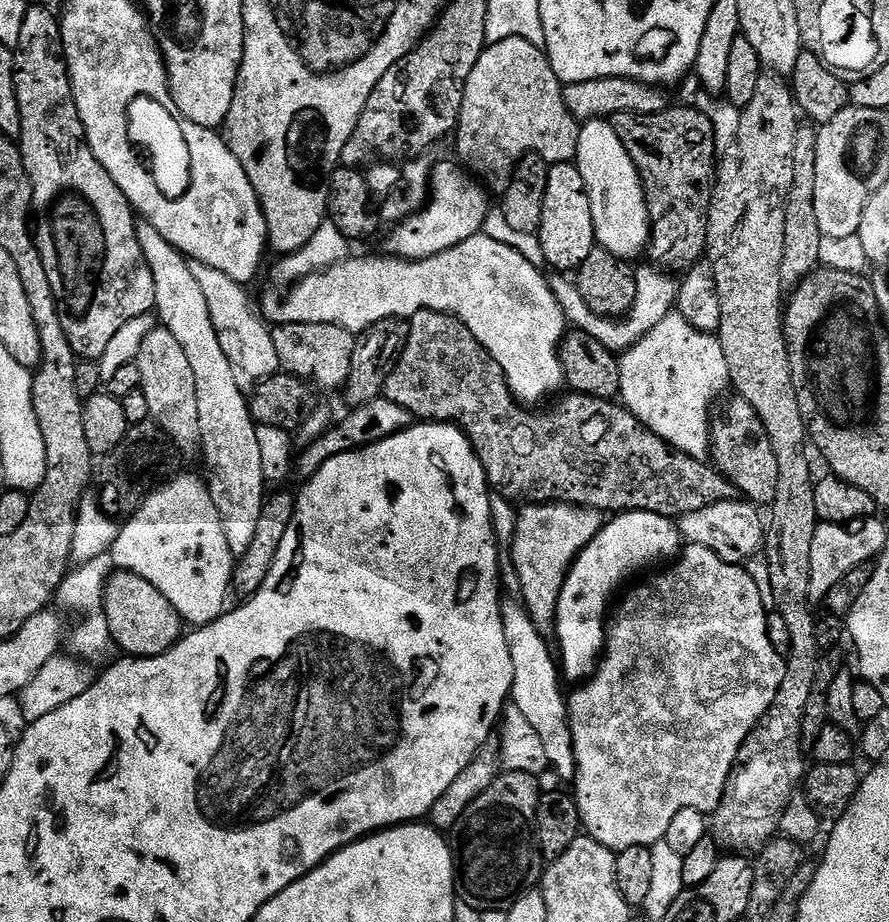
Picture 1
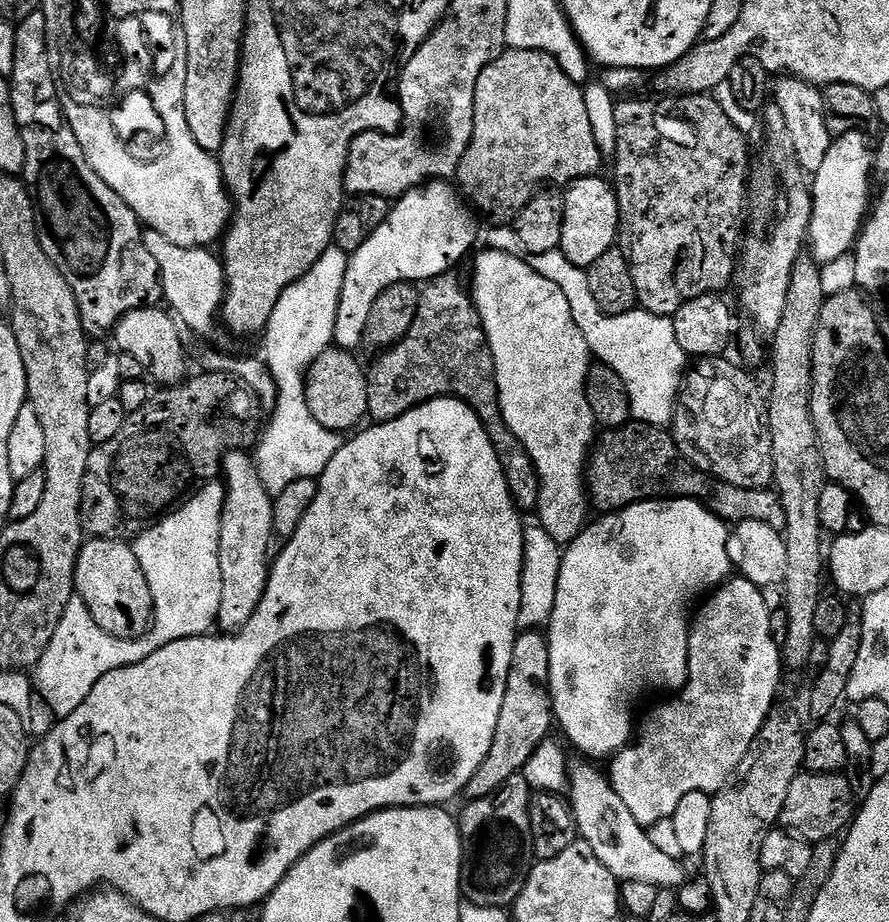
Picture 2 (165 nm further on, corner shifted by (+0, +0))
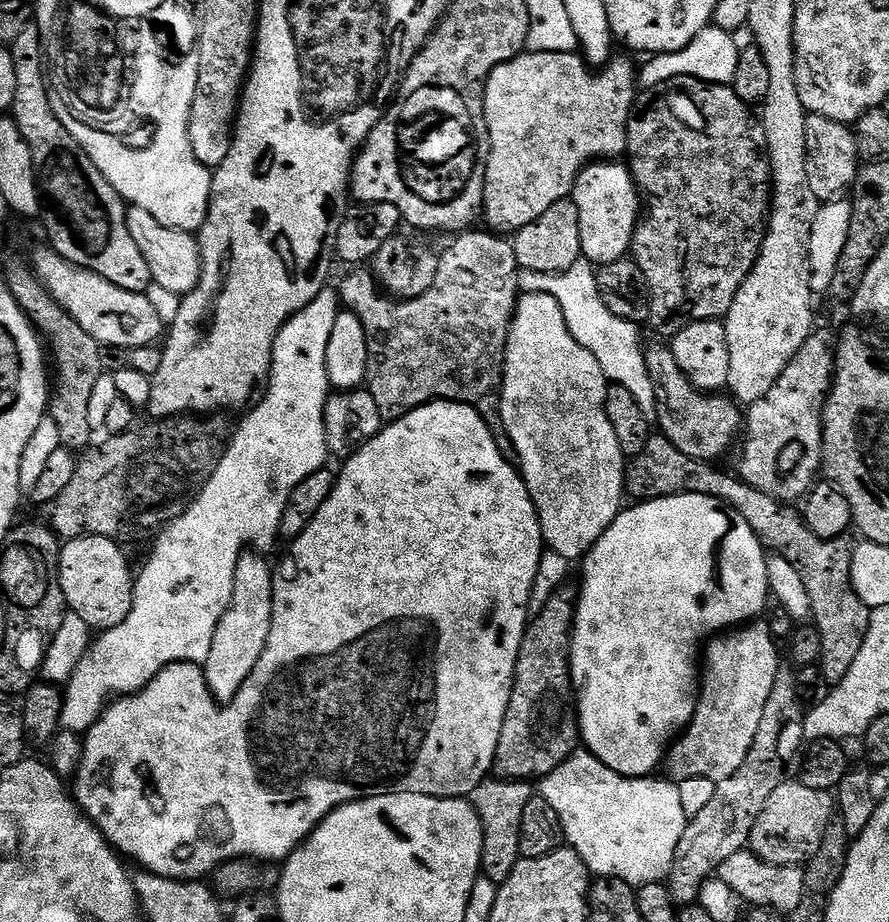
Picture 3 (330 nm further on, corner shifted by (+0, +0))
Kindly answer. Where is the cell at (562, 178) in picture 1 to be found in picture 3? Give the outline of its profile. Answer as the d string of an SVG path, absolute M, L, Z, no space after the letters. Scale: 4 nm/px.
M627 163L589 164L578 174L570 199L578 206L580 250L583 259L589 265L603 266L610 262L618 262L631 253L636 221L642 216L642 201Z

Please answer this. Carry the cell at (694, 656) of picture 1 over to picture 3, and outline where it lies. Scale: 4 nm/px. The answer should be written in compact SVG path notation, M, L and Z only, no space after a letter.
M749 622L739 630L728 630L707 641L702 652L702 683L696 702L694 718L682 735L667 749L666 765L676 782L690 778L710 778L719 781L728 778L744 762L754 734L762 722L762 710L766 710L766 698L774 690L774 678L780 673L782 661L776 653L772 632L761 622Z

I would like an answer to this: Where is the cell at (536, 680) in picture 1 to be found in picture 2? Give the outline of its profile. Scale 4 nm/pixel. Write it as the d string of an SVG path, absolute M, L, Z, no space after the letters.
M584 763L588 764L576 764L573 768L571 765L566 772L566 796L570 801L572 817L576 820L579 839L588 843L598 862L602 862L602 866L606 866L606 870L610 870L617 881L650 882L658 889L681 888L686 882L684 868L679 864L681 861L675 856L662 854L662 850L654 846L645 825L637 822L634 814L630 814L626 802L618 798L607 775L592 765L595 763Z

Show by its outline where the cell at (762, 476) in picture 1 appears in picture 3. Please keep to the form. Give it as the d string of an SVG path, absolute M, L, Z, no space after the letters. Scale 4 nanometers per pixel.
M667 343L664 344L648 344L644 350L646 358L646 370L650 374L650 382L654 382L654 390L656 391L656 414L655 423L660 423L659 431L666 439L673 444L678 450L682 450L682 454L686 454L695 460L707 460L716 462L720 455L731 446L737 443L738 437L742 432L742 408L735 400L724 394L709 394L701 392L699 388L695 388L688 380L682 369L678 366L678 362L674 358L671 347Z

